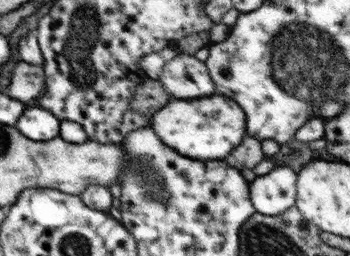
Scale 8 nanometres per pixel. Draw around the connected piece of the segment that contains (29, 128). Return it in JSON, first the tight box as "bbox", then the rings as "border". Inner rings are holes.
{"bbox":[16,104,60,141],"border":[[[32,104],[19,117],[16,128],[33,141],[49,141],[60,135],[60,118],[41,105]]]}

